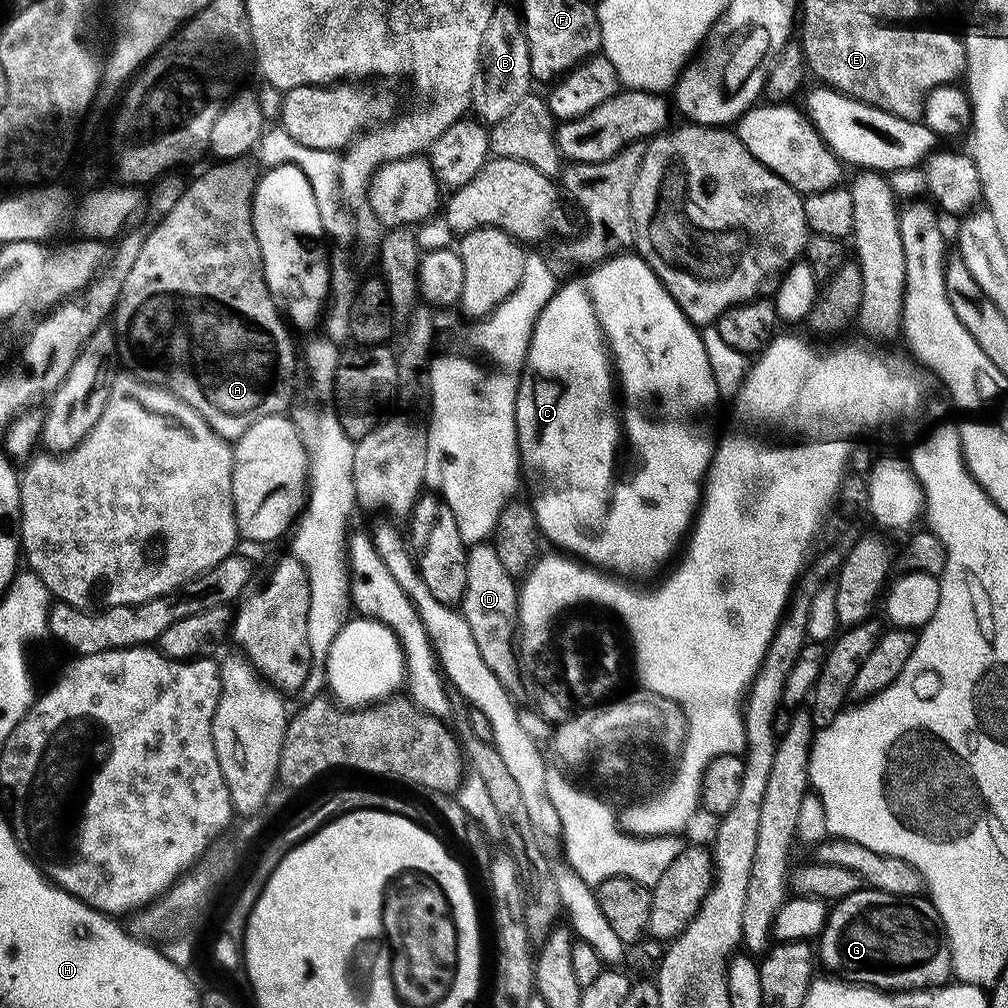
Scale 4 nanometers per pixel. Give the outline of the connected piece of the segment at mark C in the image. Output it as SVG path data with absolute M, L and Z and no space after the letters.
M617 254L603 264L597 264L583 274L576 275L580 276L565 284L563 281L550 302L546 302L542 314L538 314L528 343L528 356L524 359L524 370L520 374L516 395L516 444L520 448L522 480L526 488L528 484L527 499L534 510L541 537L556 547L553 549L620 578L648 576L663 566L664 559L676 547L681 547L686 533L694 523L702 499L702 485L714 451L712 428L704 421L704 415L721 397L706 356L701 329L689 322L686 314L682 314L678 302L670 298L654 270L650 270L650 266L639 254Z

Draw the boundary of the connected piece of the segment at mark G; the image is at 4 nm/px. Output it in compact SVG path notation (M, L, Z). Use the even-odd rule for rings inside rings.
M867 886L849 894L846 898L835 901L831 905L828 921L824 923L824 929L820 931L818 937L818 960L825 964L832 972L837 972L837 977L848 982L855 982L860 986L878 988L881 990L891 990L893 992L911 992L913 990L927 990L934 987L943 986L949 983L952 976L952 947L948 944L948 936L944 933L944 924L940 921L938 910L933 906L932 901L927 898L905 898L902 896L891 896L885 892L878 892L875 888Z

